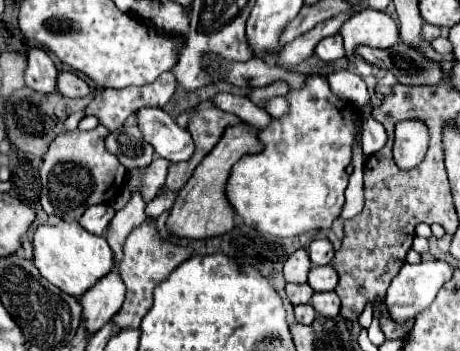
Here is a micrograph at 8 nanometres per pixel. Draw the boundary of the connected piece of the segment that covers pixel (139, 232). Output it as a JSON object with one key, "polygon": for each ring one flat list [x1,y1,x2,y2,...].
{"polygon":[[147,218,137,229,131,231,127,237,127,243,123,247,123,261,121,261,121,279,127,287,125,303,119,309,119,313,113,317,113,321,121,327,139,327,143,315,153,307,153,289,165,281,171,271,175,271,183,261,187,261,193,253,193,249,175,247,169,243,163,243,155,229,155,219]]}

